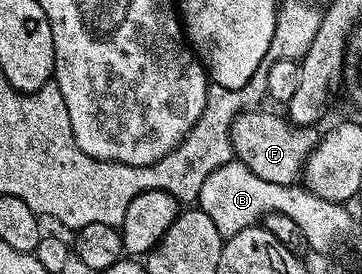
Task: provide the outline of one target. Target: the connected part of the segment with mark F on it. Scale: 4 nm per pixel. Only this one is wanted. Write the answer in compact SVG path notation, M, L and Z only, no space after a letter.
M251 111L242 113L232 127L234 156L266 183L291 185L303 176L310 156L316 151L320 133L314 127L295 127L285 116Z

